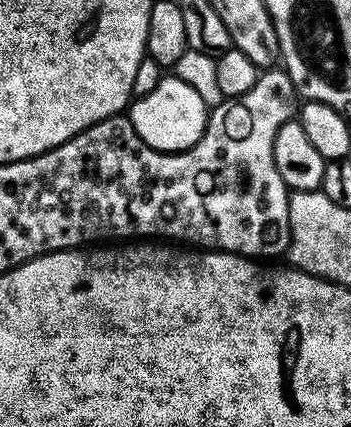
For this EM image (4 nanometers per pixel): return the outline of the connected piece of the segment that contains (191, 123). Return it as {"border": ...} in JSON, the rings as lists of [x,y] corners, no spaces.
{"border":[[[164,77],[152,93],[135,98],[128,107],[128,118],[136,133],[152,149],[173,153],[187,151],[200,141],[206,131],[208,108],[200,101],[200,93],[184,81]]]}

